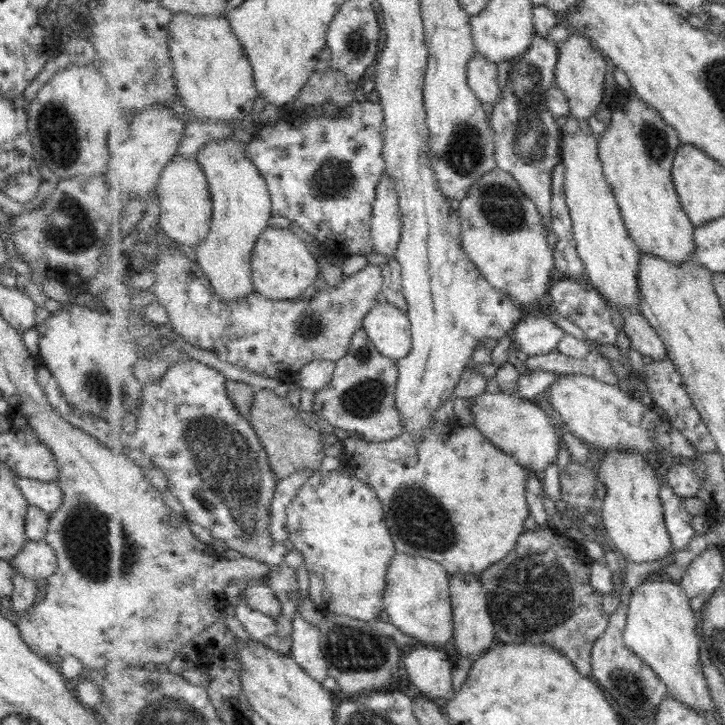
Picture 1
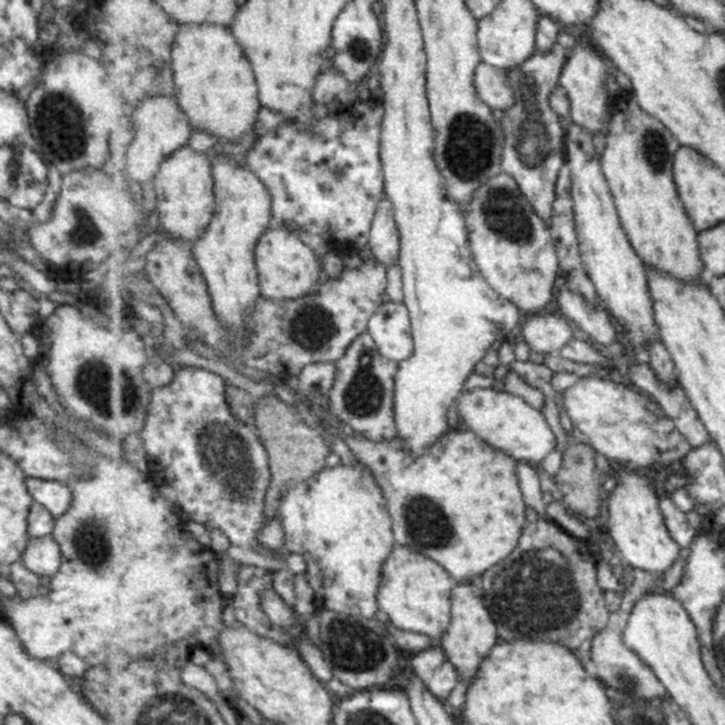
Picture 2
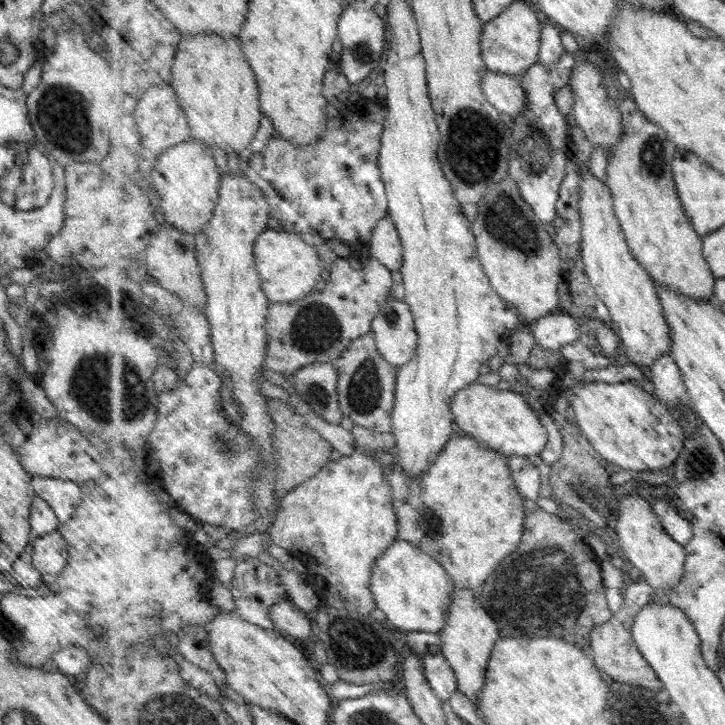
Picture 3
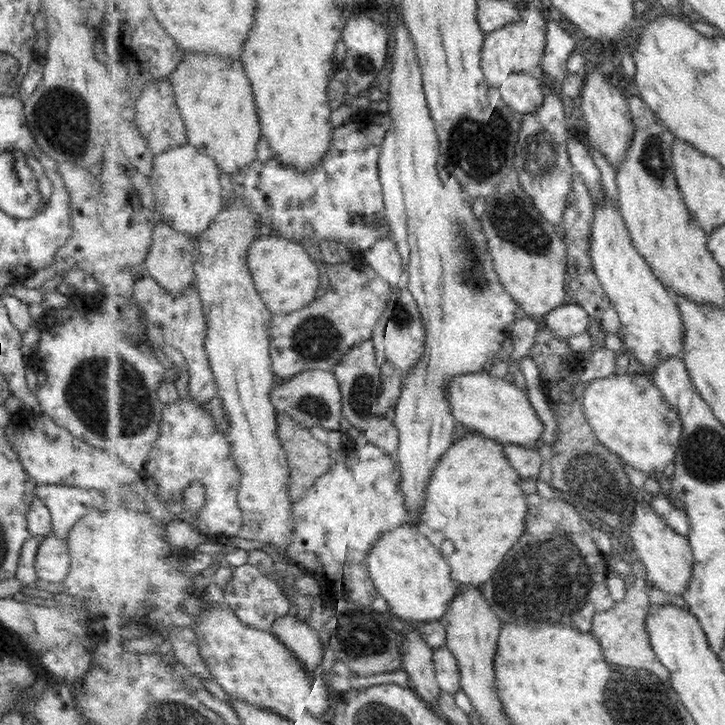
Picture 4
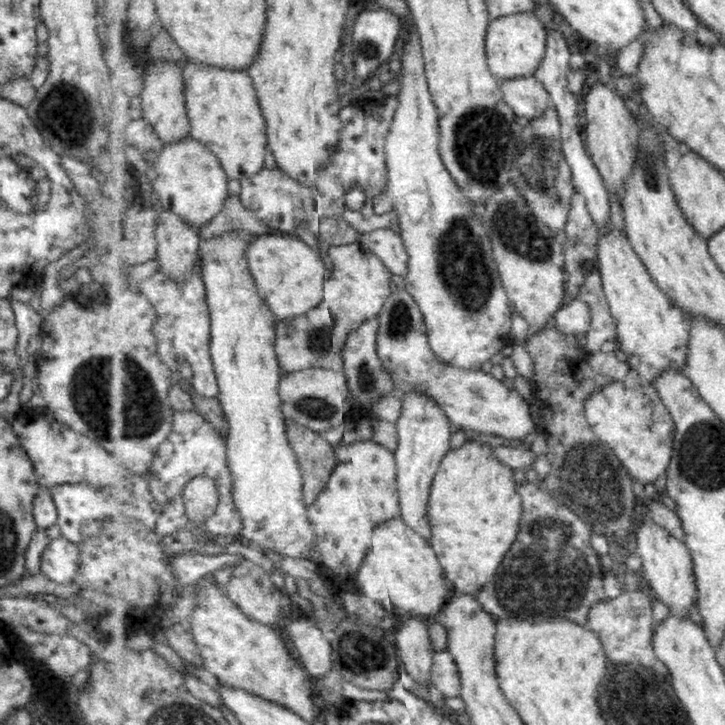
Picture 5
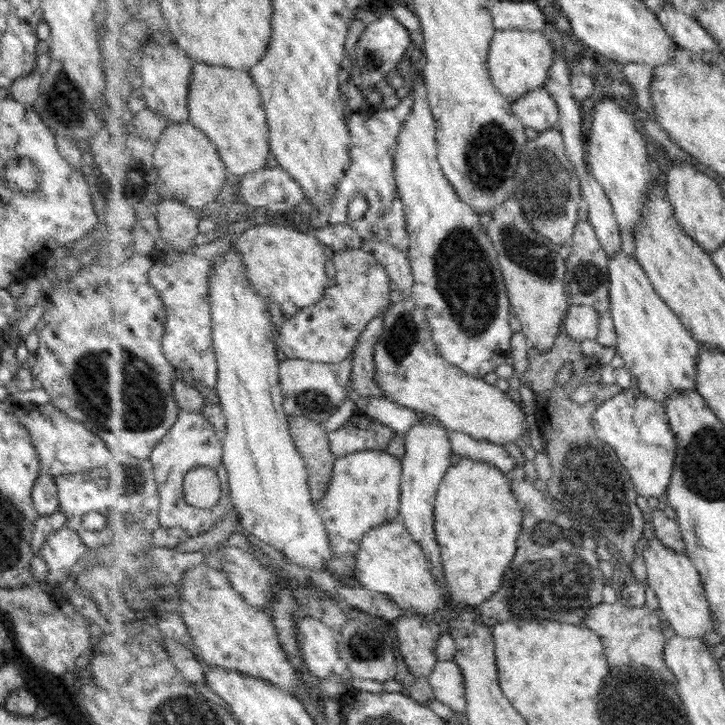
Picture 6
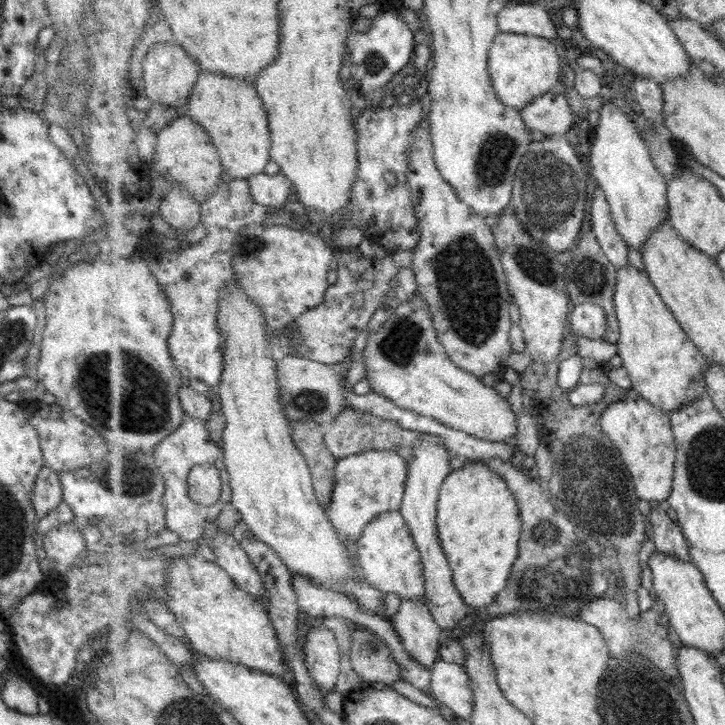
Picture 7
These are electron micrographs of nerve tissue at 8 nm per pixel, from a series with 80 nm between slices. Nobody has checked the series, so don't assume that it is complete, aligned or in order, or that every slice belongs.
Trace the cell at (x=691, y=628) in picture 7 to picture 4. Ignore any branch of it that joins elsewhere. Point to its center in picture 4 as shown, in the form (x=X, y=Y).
(x=669, y=559)

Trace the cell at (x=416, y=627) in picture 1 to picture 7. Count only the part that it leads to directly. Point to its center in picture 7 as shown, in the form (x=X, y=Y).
(x=388, y=554)

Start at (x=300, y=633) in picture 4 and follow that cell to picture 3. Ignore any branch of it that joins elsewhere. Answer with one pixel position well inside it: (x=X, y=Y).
(x=300, y=626)

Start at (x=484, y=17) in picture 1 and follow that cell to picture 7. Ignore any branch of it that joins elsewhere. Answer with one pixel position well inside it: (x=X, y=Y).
(x=522, y=67)

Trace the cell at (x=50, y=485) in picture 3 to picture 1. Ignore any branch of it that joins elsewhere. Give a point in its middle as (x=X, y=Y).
(x=47, y=497)

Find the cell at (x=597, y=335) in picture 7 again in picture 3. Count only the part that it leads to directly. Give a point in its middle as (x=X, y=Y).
(x=554, y=332)

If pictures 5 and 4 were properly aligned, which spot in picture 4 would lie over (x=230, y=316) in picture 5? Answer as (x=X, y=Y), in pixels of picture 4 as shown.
(x=226, y=317)

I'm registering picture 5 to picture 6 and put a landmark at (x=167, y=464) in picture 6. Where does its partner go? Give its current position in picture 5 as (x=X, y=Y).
(x=168, y=472)

